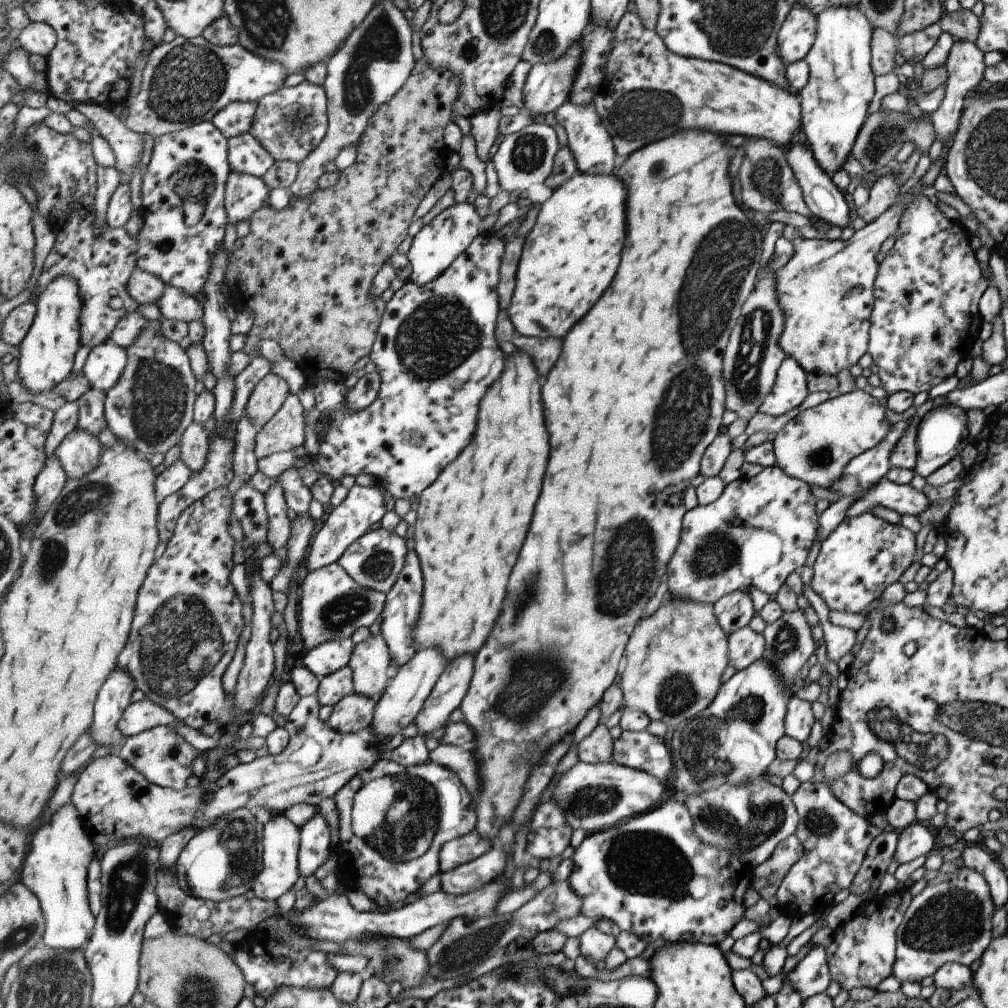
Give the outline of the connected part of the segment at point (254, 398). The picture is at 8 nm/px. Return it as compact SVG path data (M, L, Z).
M268 374L253 390L246 414L255 429L261 430L283 408L291 390L284 378Z

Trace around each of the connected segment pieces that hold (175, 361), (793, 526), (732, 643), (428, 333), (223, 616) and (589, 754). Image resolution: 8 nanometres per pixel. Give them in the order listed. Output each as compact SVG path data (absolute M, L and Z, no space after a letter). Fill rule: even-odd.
M149 321L150 324L142 335L128 348L128 368L120 382L107 391L106 418L110 430L120 439L143 456L152 454L164 456L177 447L184 437L185 431L194 421L194 408L198 394L196 391L198 378L192 369L192 361L188 350L180 344L171 342L159 332L161 321Z
M776 465L763 467L761 472L750 478L730 482L715 502L700 504L684 516L683 536L668 564L669 590L666 596L715 605L726 594L734 590L748 592L750 586L769 596L775 595L783 580L803 566L816 538L818 514L814 509L815 503L816 498L806 482L785 474Z
M748 625L728 633L729 666L735 671L747 668L754 660L761 659L763 650L763 637L753 632Z
M483 231L479 237L469 246L469 250L465 250L465 254L461 254L461 258L457 258L457 262L453 264L439 277L437 282L429 282L429 286L419 286L416 282L405 284L389 302L389 310L385 312L385 322L379 326L375 342L373 342L373 350L369 354L369 360L376 365L376 370L381 373L382 385L379 396L375 402L361 410L353 410L349 408L344 400L345 394L348 392L345 385L335 381L325 381L314 386L313 393L317 406L315 409L319 412L319 422L325 424L324 431L317 433L320 440L318 454L314 457L315 466L323 473L335 480L343 480L345 476L359 474L370 474L375 478L376 482L385 487L396 499L415 498L420 496L441 476L441 473L456 461L461 454L461 450L465 450L477 432L477 422L479 422L479 408L481 408L481 400L484 400L485 394L489 392L491 384L497 382L497 378L501 378L503 366L506 364L505 354L495 338L495 330L497 330L497 318L499 318L499 294L497 294L497 284L499 284L499 270L504 264L505 244L506 240L497 238L494 232Z
M228 486L223 487L191 504L178 518L175 534L162 556L152 564L140 588L133 638L121 652L119 667L130 672L146 698L197 730L205 728L211 721L223 723L225 729L234 715L234 696L227 694L224 676L235 657L245 620L243 602L231 582L231 572L237 566L233 562L235 537L230 533L228 523L233 503L232 492Z
M600 720L599 724L593 732L585 737L577 747L579 760L591 763L608 763L614 757L615 740L611 738L609 728L605 726L605 722Z

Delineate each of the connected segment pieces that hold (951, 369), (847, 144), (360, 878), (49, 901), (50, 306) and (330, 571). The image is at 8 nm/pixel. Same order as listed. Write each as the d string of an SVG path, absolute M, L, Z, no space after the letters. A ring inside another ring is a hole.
M916 196L909 203L909 206L905 209L905 212L901 215L900 224L897 227L894 234L894 244L892 248L883 256L881 262L878 263L878 269L876 270L876 277L872 284L872 309L869 317L869 330L868 330L868 347L866 352L872 358L873 364L877 366L877 376L880 380L880 387L884 390L884 393L889 396L897 391L907 391L912 395L918 392L928 392L930 388L933 388L935 384L939 384L945 378L953 376L955 374L955 366L961 362L961 360L970 357L969 350L973 346L973 342L977 340L977 333L979 332L979 326L982 324L982 320L977 311L977 300L981 298L981 294L988 284L982 277L982 272L978 267L977 259L974 255L974 250L969 247L969 234L965 227L957 220L947 219L936 204L931 204L928 197Z
M827 5L816 16L816 35L812 47L804 56L809 67L808 83L796 95L800 102L800 137L809 145L814 161L819 168L831 177L833 172L842 169L850 156L855 137L867 116L869 102L873 98L873 77L870 69L870 36L873 27L859 12L858 7L833 7Z
M385 756L370 769L360 770L333 798L339 814L338 846L341 854L350 860L357 874L357 887L380 906L389 906L397 900L404 901L437 872L442 872L440 852L443 845L459 836L471 834L477 826L475 798L469 794L460 776L431 760L406 767Z
M73 802L61 806L47 826L39 828L21 868L21 882L40 898L47 918L43 940L54 949L77 950L87 948L94 930L93 914L88 887L88 874L95 859L95 846L84 818Z
M58 277L39 297L38 311L25 340L19 346L17 379L33 393L52 392L72 376L75 356L82 346L80 288L71 277Z
M338 562L307 571L301 588L299 640L303 651L335 639L351 639L357 630L371 628L383 618L388 598L388 593L361 586Z

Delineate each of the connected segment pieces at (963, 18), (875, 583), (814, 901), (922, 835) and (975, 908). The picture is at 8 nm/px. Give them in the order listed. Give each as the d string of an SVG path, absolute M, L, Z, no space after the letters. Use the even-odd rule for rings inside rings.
M960 8L952 13L944 12L937 24L942 32L950 34L955 41L974 42L977 38L980 22L972 11Z
M861 513L843 520L820 542L820 551L813 562L810 587L819 595L829 610L861 613L869 602L877 599L883 589L896 582L901 573L911 564L915 552L915 534L900 524L892 525L873 513Z
M800 782L790 797L798 814L794 835L801 843L802 853L777 887L777 909L790 918L825 914L833 905L833 896L848 888L870 842L884 830L839 802L827 783Z
M919 824L906 826L898 835L894 855L898 864L912 865L918 856L925 856L933 846L933 830L926 829Z
M961 867L949 874L937 874L910 900L895 931L894 963L891 974L900 982L919 983L943 963L969 966L982 955L991 940L991 916L995 908L991 902L985 879L973 869Z

